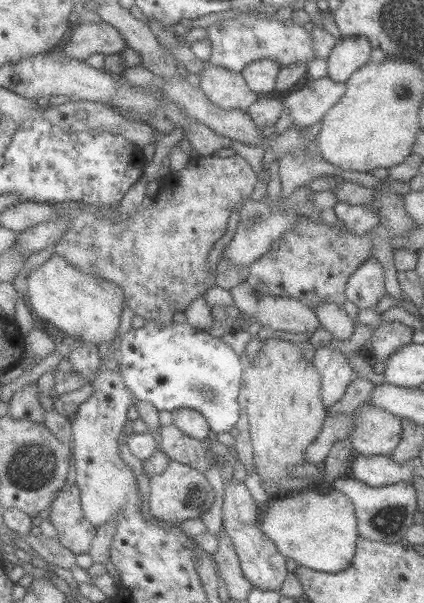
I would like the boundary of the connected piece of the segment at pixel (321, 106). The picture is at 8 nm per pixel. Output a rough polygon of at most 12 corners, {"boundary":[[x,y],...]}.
{"boundary":[[324,77],[289,92],[281,112],[304,129],[319,122],[345,93]]}

